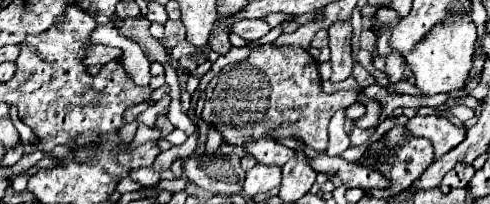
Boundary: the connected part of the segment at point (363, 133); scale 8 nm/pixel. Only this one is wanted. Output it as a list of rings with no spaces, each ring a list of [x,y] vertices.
[[[357,126],[354,127],[350,134],[351,146],[360,146],[366,143],[369,138],[375,133],[376,129],[361,130]]]

